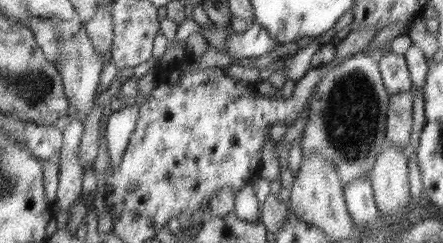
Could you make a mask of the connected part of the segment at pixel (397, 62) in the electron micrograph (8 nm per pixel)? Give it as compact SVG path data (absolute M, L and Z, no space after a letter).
M390 51L379 56L379 65L389 94L411 91L413 78L405 55Z

